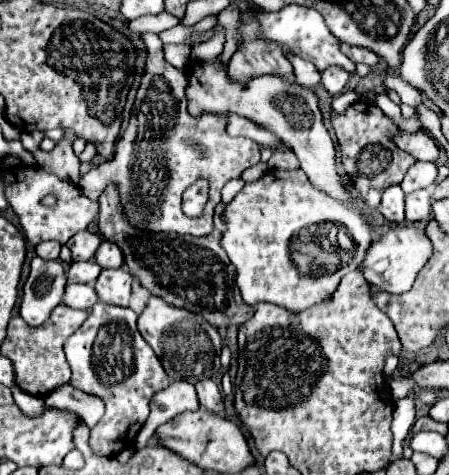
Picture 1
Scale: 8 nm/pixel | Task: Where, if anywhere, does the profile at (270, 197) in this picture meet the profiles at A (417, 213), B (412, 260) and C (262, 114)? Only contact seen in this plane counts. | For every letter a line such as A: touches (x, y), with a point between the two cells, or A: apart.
A: apart
B: touches (364, 254)
C: touches (320, 189)

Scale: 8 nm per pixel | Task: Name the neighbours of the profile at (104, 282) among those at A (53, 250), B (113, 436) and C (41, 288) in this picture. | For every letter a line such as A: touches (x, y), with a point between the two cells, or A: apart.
A: apart
B: touches (112, 304)
C: apart

